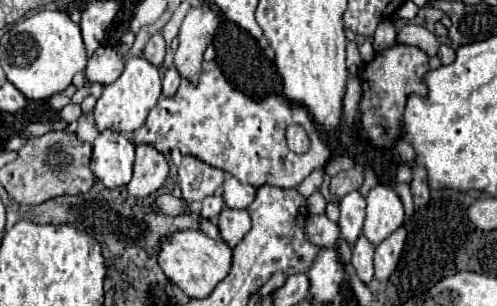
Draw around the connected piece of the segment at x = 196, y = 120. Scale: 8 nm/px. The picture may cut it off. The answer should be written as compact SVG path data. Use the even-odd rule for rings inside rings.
M215 60L201 64L201 74L199 74L197 84L191 84L187 78L183 78L175 96L161 96L155 110L149 112L147 122L139 130L133 132L133 140L135 140L135 144L141 144L141 142L153 144L159 152L169 152L169 150L179 148L181 154L195 156L201 162L205 162L213 168L219 168L219 170L235 176L239 182L251 184L255 188L265 186L265 184L277 186L277 188L297 188L299 182L305 176L309 176L313 170L325 168L325 164L331 156L329 146L321 140L315 122L311 120L309 112L301 104L293 104L285 96L277 96L277 94L269 94L259 100L243 94L241 90L233 88L227 82L227 78L223 76L223 72L219 70ZM289 124L301 124L307 130L309 140L311 140L311 148L307 154L295 154L287 148L285 128Z

